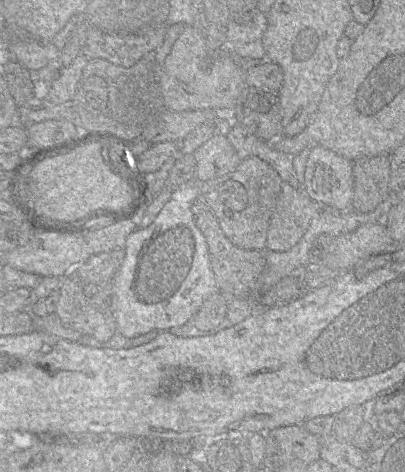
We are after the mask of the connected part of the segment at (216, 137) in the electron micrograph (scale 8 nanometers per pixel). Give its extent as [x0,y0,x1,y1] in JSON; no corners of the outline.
[193,131,240,180]

